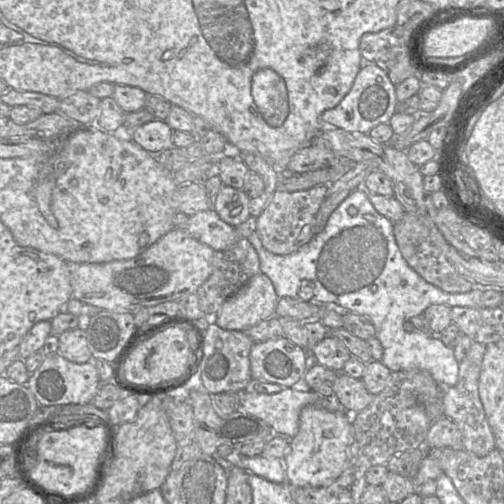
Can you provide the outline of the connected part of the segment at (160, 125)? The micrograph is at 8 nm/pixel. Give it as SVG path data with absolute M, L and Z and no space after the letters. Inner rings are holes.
M155 118L130 134L131 139L149 153L159 153L173 146L173 130L165 120Z

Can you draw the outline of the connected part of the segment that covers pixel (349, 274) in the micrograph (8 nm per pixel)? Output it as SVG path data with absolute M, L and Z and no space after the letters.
M363 187L352 191L332 212L324 229L290 255L276 255L266 250L256 230L248 239L258 253L260 271L272 281L278 298L298 297L301 281L311 280L314 283L314 295L310 303L335 303L347 311L365 315L372 320L376 328L376 337L384 350L381 362L392 372L426 370L441 386L442 395L445 388L457 384L459 362L454 356L454 349L445 346L439 336L427 336L418 330L406 332L403 323L413 316L423 314L425 309L433 304L445 304L450 307L482 307L482 288L474 287L466 293L448 293L427 282L405 260L395 239L394 223L377 212Z

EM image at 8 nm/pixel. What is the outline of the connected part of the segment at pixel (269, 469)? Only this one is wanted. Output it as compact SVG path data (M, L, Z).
M234 447L233 452L227 457L227 461L234 467L239 467L248 475L253 474L270 482L282 484L286 481L283 459L266 458L261 455L246 457Z

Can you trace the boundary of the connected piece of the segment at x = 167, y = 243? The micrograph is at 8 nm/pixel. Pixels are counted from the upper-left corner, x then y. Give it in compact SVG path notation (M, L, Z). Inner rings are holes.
M172 229L147 250L130 260L72 265L73 297L101 310L130 313L167 301L178 301L182 297L196 293L209 278L213 270L214 256L215 251L210 246L194 239L186 230Z

